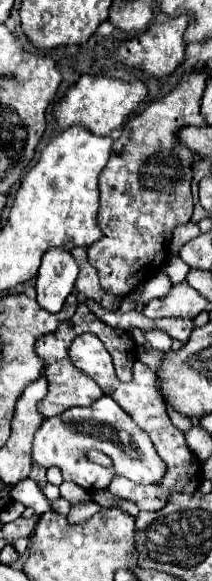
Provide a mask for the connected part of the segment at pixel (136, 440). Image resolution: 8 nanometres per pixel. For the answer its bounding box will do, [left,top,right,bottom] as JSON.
[33,396,165,490]

